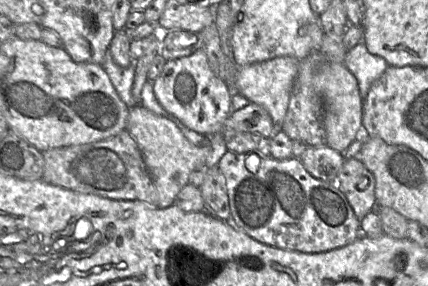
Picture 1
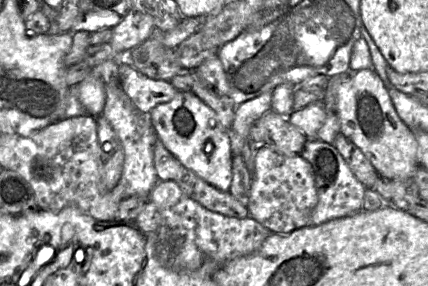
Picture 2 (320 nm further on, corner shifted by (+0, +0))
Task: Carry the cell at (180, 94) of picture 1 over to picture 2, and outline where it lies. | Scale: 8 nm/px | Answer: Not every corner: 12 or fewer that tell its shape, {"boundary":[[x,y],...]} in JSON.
{"boundary":[[191,91],[145,114],[164,147],[230,190],[229,130]]}

